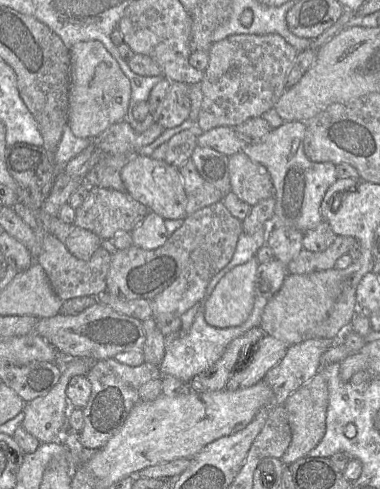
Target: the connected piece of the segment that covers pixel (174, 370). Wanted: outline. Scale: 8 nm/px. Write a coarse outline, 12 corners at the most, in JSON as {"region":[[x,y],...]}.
{"region":[[256,295],[239,326],[217,328],[200,301],[189,332],[165,346],[162,375],[188,383],[228,345],[260,325],[267,300]]}

